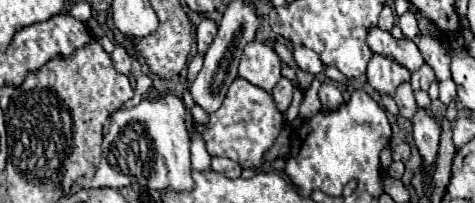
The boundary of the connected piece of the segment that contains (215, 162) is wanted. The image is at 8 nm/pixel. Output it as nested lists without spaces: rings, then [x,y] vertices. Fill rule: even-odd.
[[[213,158],[211,160],[211,170],[221,172],[227,178],[239,178],[241,176],[241,166],[229,158]]]

